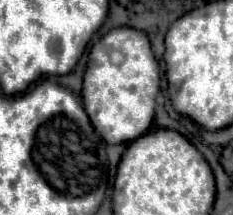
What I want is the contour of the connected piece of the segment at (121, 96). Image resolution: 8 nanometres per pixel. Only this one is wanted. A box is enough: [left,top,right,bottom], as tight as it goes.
[81,27,159,143]

